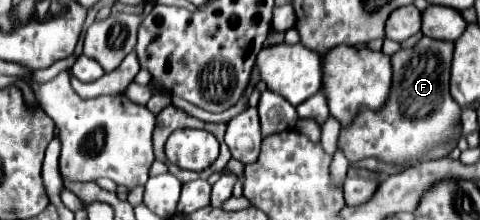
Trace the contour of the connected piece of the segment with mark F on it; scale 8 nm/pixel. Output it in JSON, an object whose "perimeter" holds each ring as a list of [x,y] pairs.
{"perimeter":[[[423,37],[413,49],[401,49],[391,57],[393,63],[393,91],[389,95],[389,107],[385,111],[361,111],[361,119],[349,127],[349,131],[341,129],[339,149],[345,151],[347,159],[355,163],[365,157],[379,157],[385,163],[409,163],[409,159],[417,159],[425,147],[433,147],[433,143],[443,143],[445,139],[457,139],[461,127],[461,107],[449,95],[449,65],[453,55],[453,43],[437,41]]]}

